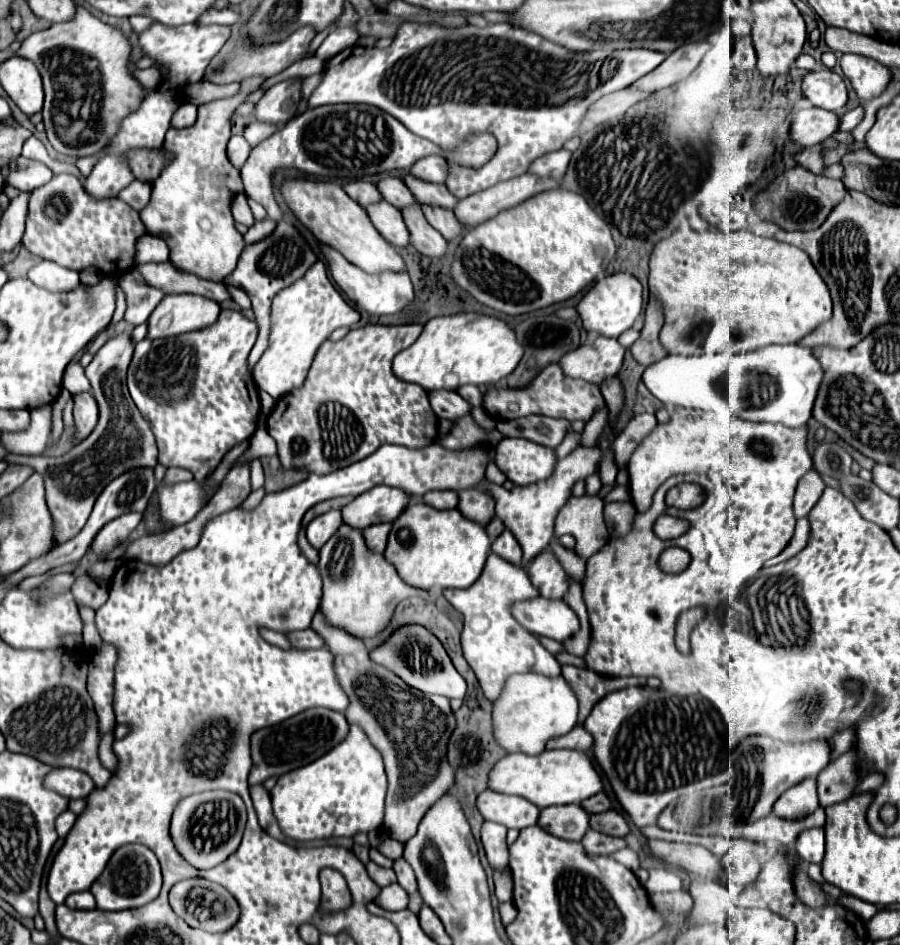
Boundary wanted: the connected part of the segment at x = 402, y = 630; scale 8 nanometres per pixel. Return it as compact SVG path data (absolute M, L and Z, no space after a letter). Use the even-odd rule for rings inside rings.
M417 623L401 625L399 629L395 629L391 633L391 637L387 637L387 641L383 641L379 647L369 651L369 659L383 665L389 671L393 671L405 683L409 683L413 689L419 689L423 693L445 695L449 699L465 697L465 691L467 691L465 679L453 667L443 643L431 631L427 631L423 625L417 625Z

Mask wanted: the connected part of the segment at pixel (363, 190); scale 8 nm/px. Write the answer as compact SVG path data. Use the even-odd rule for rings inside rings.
M351 181L343 189L361 207L369 207L369 205L379 203L383 199L381 193L379 193L379 189L377 189L377 185L375 183L369 183L369 181Z

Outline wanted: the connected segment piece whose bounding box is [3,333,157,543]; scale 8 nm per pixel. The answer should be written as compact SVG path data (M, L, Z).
M119 333L115 337L111 337L93 357L93 361L87 365L85 373L93 385L93 395L99 403L99 423L93 429L93 433L83 439L81 443L77 443L69 453L65 453L63 457L25 457L25 455L5 455L3 461L9 465L29 465L33 467L37 473L41 473L45 477L45 487L47 487L47 505L51 507L51 515L55 515L55 525L57 525L57 541L63 543L71 537L75 537L83 525L87 523L93 503L99 495L99 491L103 491L103 487L115 479L115 475L121 475L123 471L127 471L127 467L155 467L157 465L157 445L155 445L155 437L149 429L149 425L143 421L143 417L139 415L129 391L127 391L127 369L133 357L133 339L129 333Z

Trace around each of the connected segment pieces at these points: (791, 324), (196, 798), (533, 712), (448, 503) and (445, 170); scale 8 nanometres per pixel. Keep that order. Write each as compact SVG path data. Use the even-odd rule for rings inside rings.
M677 229L671 237L655 245L649 259L649 269L651 299L663 307L665 325L659 337L667 353L693 355L719 319L727 323L727 341L731 343L733 351L747 353L773 343L799 343L833 315L831 293L813 267L809 255L799 247L765 239L749 231L723 233L709 229L701 233L693 229Z
M207 791L197 793L191 797L185 797L171 819L171 839L175 843L175 849L187 859L191 865L219 865L229 857L229 849L235 851L241 843L243 829L245 829L247 813L241 797L237 793L229 791ZM213 815L225 817L225 841L223 845L223 823L213 823ZM229 847L229 849L227 849Z
M519 673L511 675L503 687L501 697L493 703L493 727L495 727L495 739L501 747L505 747L509 753L527 753L527 755L539 755L545 749L547 739L553 739L555 735L565 735L577 725L577 711L579 703L575 697L573 687L565 681L563 675L559 677L547 677L541 673Z
M429 491L423 495L423 503L435 509L455 509L457 507L457 493L455 491Z
M423 157L419 159L411 171L409 171L413 177L421 179L421 181L427 181L427 183L445 183L447 175L449 175L449 163L443 159L443 157Z

